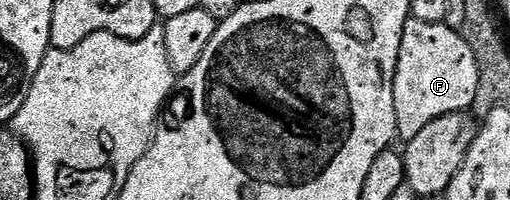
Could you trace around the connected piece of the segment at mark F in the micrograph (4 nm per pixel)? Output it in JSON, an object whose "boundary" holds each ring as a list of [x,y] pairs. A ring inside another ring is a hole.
{"boundary":[[[408,19],[401,37],[393,89],[398,138],[413,140],[425,125],[433,125],[433,121],[454,111],[467,111],[475,102],[478,84],[477,57],[460,32],[447,27],[446,23],[429,25],[425,21]]]}

